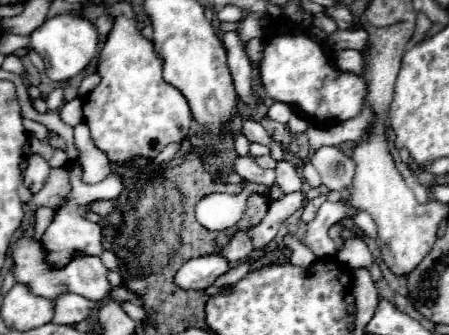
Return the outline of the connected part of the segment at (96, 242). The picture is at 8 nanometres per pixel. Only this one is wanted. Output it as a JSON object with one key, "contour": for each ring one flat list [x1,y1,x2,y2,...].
{"contour":[[72,164,70,168,70,194,64,198,62,206,56,208,56,216,46,228,46,232,40,238,42,250,46,252,46,262,50,268,64,268,70,264,70,260,76,254,84,256,102,256,104,244,102,244,102,226,96,222,90,222,86,216,90,214,90,206,100,200,116,200,124,192,124,182,122,176,118,174,108,174,102,182,98,184,86,184,82,180,82,168,78,164]]}

